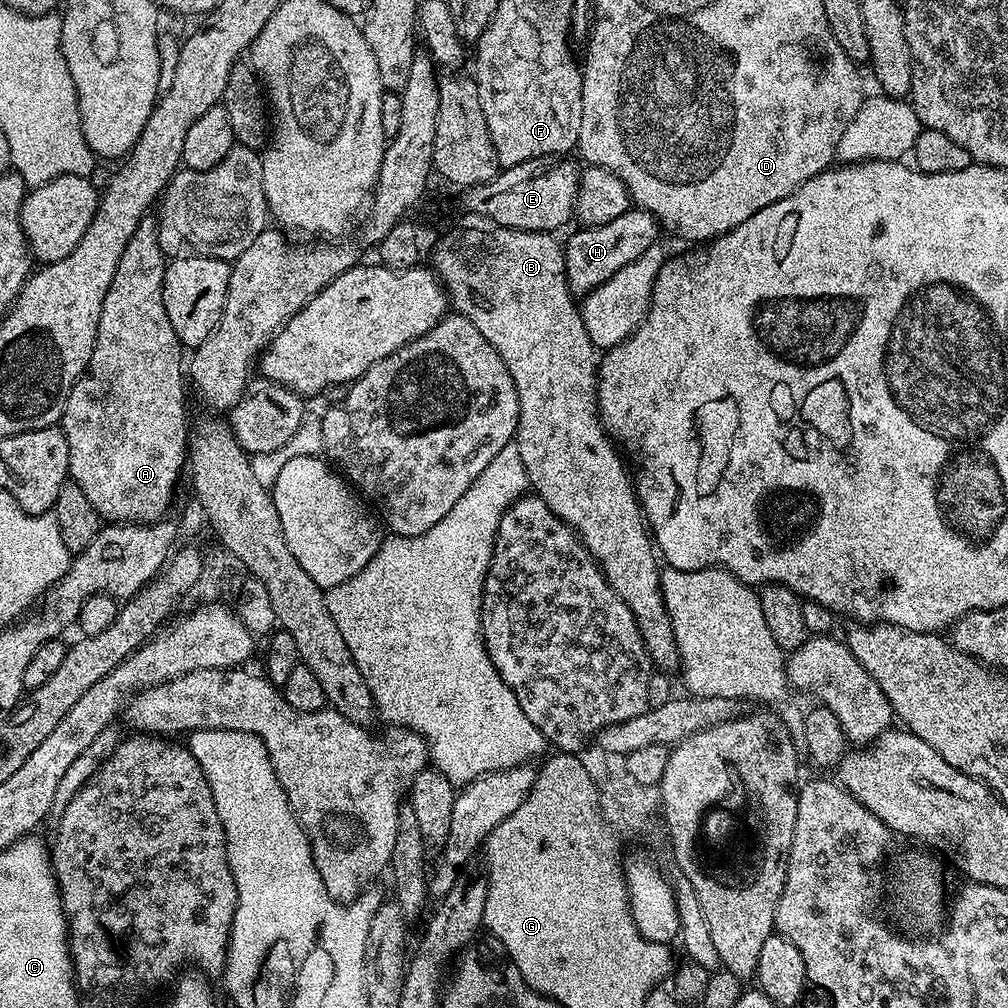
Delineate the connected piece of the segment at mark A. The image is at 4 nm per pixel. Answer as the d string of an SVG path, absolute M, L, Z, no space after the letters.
M145 218L138 230L134 230L134 238L126 242L126 250L122 250L122 258L118 258L118 270L114 270L114 278L110 282L110 290L106 290L106 302L102 302L102 318L98 318L98 334L94 342L94 350L90 354L90 362L84 369L74 387L68 391L66 406L62 417L64 437L70 450L68 474L71 483L82 486L90 506L98 510L101 521L114 524L155 524L156 521L165 519L169 515L168 507L176 496L176 483L180 480L180 471L186 468L186 453L190 439L190 420L188 412L184 409L184 384L186 388L186 368L180 364L182 345L178 334L174 334L174 326L170 326L170 318L166 315L166 306L162 302L162 286L164 285L164 269L166 257L160 248L158 234L156 233L157 221Z

